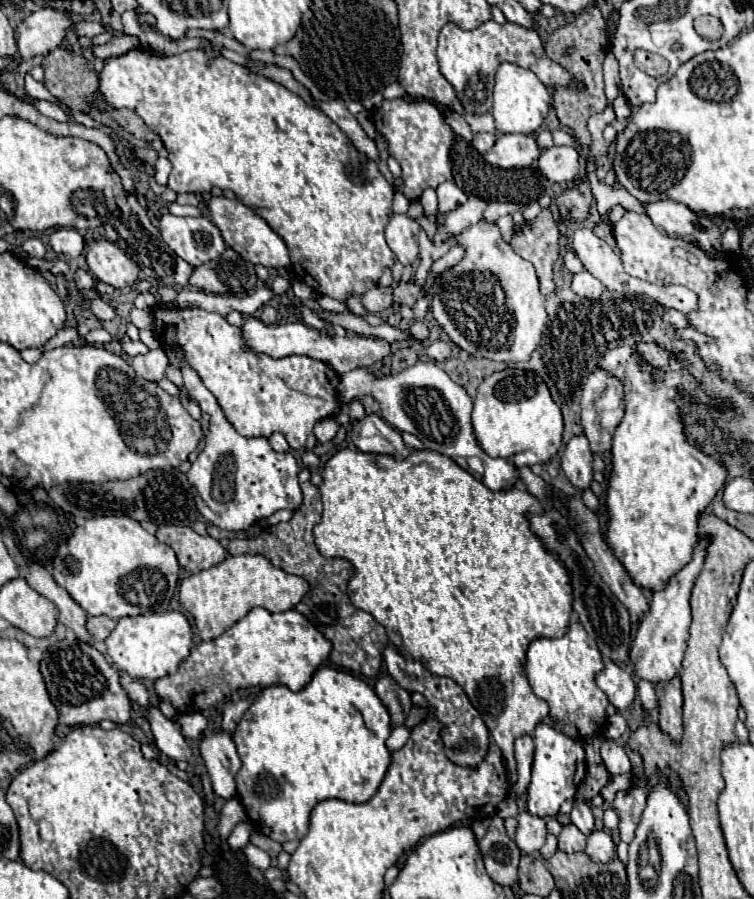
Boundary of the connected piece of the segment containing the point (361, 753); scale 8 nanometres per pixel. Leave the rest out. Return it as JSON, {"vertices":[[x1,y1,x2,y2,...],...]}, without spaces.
{"vertices":[[323,666,299,692,293,692,287,686,265,688,257,702,253,702,245,716,239,720,233,734,237,754,241,758,241,770,235,776,237,792,253,826,259,826,265,836,283,844,287,840,301,840,307,834,309,814,317,802,327,798,367,802,383,782,391,762,391,754,385,746,389,734,391,720,379,696,375,696,367,682,347,672]]}

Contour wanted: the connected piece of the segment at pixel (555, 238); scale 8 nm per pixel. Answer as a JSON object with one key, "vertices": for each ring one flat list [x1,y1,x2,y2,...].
{"vertices":[[549,208,541,210,535,220,527,220,525,224,513,224,513,250,529,260,539,276,541,294,549,294,555,290,553,266,561,258,559,250,559,226]]}

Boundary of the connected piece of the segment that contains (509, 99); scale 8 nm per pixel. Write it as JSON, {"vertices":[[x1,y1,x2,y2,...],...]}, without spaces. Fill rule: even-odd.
{"vertices":[[509,62,499,66,495,76,493,108,491,108,491,114,495,118,495,128,499,134,509,134,509,132,519,132,527,136,535,134,543,126,549,108,551,108,551,94,531,70,525,70]]}

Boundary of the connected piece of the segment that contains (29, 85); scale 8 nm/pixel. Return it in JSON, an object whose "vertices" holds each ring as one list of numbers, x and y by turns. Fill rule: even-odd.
{"vertices":[[25,74,25,90,27,90,27,94,29,94,31,98,49,100,49,102,53,102,53,104,55,104,55,100,53,100,53,96,49,94,49,90,47,90,43,84,39,84,37,80,33,80,33,76,31,76,31,74]]}

